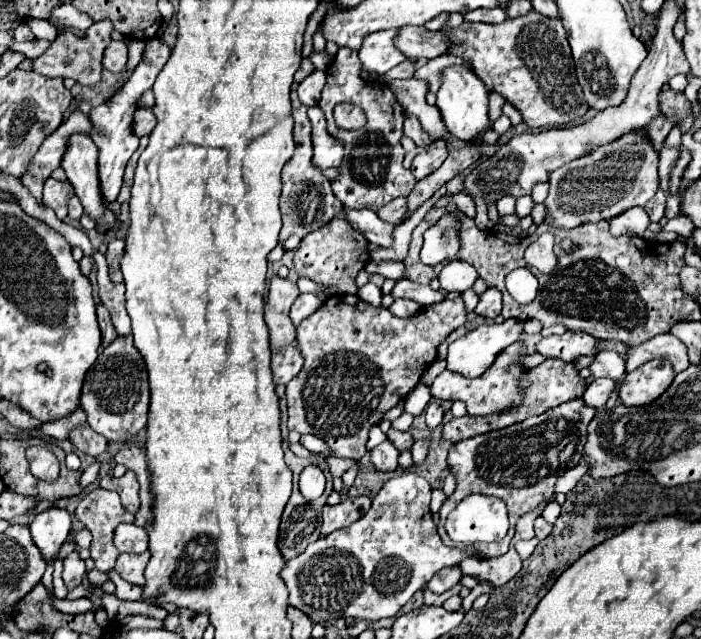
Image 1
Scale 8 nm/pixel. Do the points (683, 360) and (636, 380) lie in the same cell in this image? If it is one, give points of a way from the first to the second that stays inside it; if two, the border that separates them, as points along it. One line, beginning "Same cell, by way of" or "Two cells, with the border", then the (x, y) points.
Two cells, with the border (626, 372), (634, 371), (647, 361), (664, 359), (671, 362), (673, 371), (676, 374)

